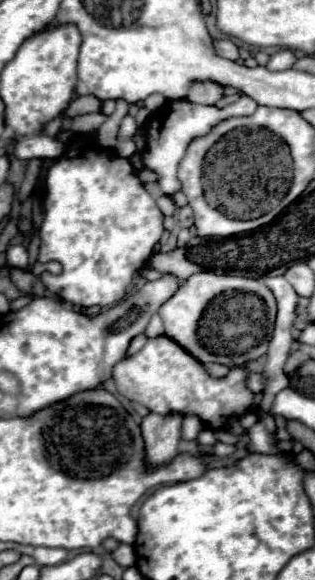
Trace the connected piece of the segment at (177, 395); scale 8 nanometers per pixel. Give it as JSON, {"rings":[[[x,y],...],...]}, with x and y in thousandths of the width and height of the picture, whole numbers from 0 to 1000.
{"rings":[[[524,578],[473,584],[448,605],[384,619],[359,633],[365,667],[410,691],[448,695],[486,712],[619,712],[644,722],[644,729],[657,729],[657,736],[676,740],[702,740],[721,733],[727,719],[790,709],[803,678],[778,667],[778,650],[784,640],[771,633],[733,636],[708,653],[663,650],[613,612],[587,609],[549,584]]]}

